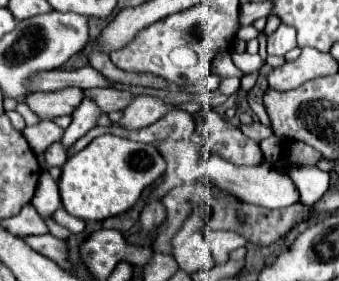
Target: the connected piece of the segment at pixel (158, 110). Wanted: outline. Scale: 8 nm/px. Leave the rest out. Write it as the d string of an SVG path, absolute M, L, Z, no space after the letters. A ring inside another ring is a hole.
M140 95L124 109L124 117L120 119L120 125L130 129L146 127L158 121L160 117L164 117L168 111L170 111L170 105L164 103L160 97Z

